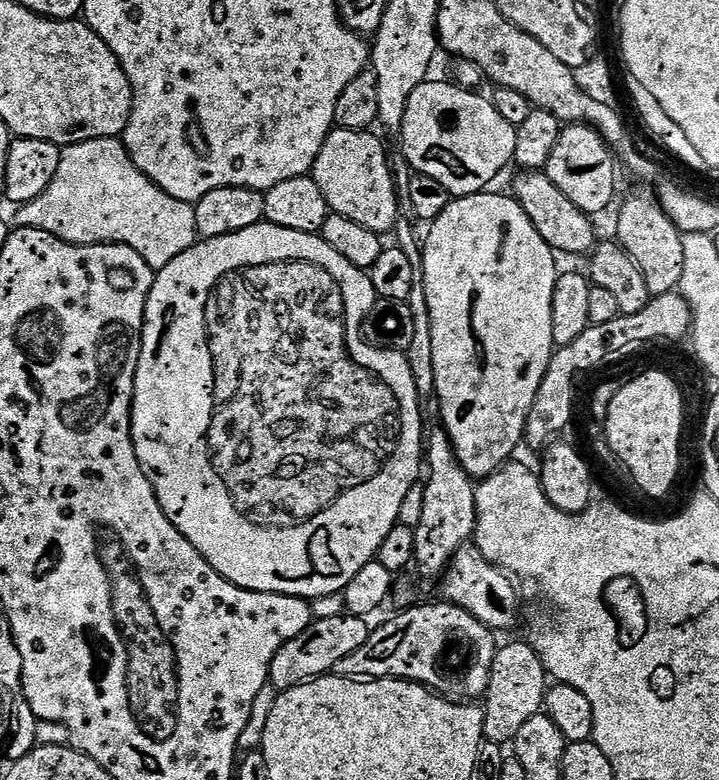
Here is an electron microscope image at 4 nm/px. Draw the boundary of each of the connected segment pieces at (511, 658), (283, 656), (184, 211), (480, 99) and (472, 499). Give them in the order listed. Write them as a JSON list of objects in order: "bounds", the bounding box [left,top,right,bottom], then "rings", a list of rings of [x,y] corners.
[{"bounds":[482,643,550,746],"rings":[[[531,643],[508,644],[496,652],[492,660],[492,673],[486,676],[488,690],[482,697],[484,709],[484,739],[487,743],[501,746],[511,745],[518,730],[522,730],[530,718],[541,715],[544,693],[550,687],[549,677],[544,671],[540,655]]]},{"bounds":[268,614,370,690],"rings":[[[351,614],[317,619],[305,632],[298,634],[298,638],[290,638],[290,642],[283,644],[278,654],[274,654],[268,671],[271,687],[276,690],[293,688],[318,676],[329,675],[342,658],[350,658],[358,646],[366,643],[370,631],[368,623],[365,617]]]},{"bounds":[15,136,198,270],"rings":[[[115,136],[63,145],[58,170],[50,186],[46,186],[38,198],[19,205],[15,212],[16,228],[37,228],[46,234],[54,234],[54,238],[68,244],[125,244],[130,246],[130,250],[138,250],[138,254],[142,254],[144,261],[154,270],[170,266],[178,254],[198,243],[195,207],[178,198],[170,198],[166,190],[150,182],[150,178],[146,178],[146,174],[134,166],[130,154],[124,149],[123,139]]]},{"bounds":[398,78,517,197],"rings":[[[429,78],[410,94],[410,102],[406,102],[404,121],[398,133],[400,144],[404,147],[404,156],[413,169],[413,173],[434,178],[434,182],[442,182],[449,197],[473,196],[475,192],[483,192],[500,176],[500,171],[516,159],[517,125],[506,122],[498,110],[494,110],[491,99],[487,95],[479,96],[476,90],[461,88],[447,79]]]},{"bounds":[414,426,477,578],"rings":[[[440,426],[429,427],[426,432],[426,479],[423,484],[424,501],[420,504],[420,521],[414,524],[414,568],[424,576],[440,578],[444,576],[455,552],[473,539],[476,530],[477,489],[473,477],[458,462],[448,433]]]}]

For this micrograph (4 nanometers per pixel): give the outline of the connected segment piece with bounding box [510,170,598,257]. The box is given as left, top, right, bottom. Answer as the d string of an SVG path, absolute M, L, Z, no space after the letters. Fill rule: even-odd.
M524 170L519 175L512 184L511 195L522 206L522 210L526 210L530 222L534 222L544 241L560 254L569 252L572 256L583 257L591 253L598 243L598 237L596 228L592 225L595 223L590 217L578 210L578 206L574 206L574 202L570 202L570 198L566 198L566 194L562 194L562 190L558 190L558 186L554 186L554 182L550 182L550 178L545 176L543 171Z

